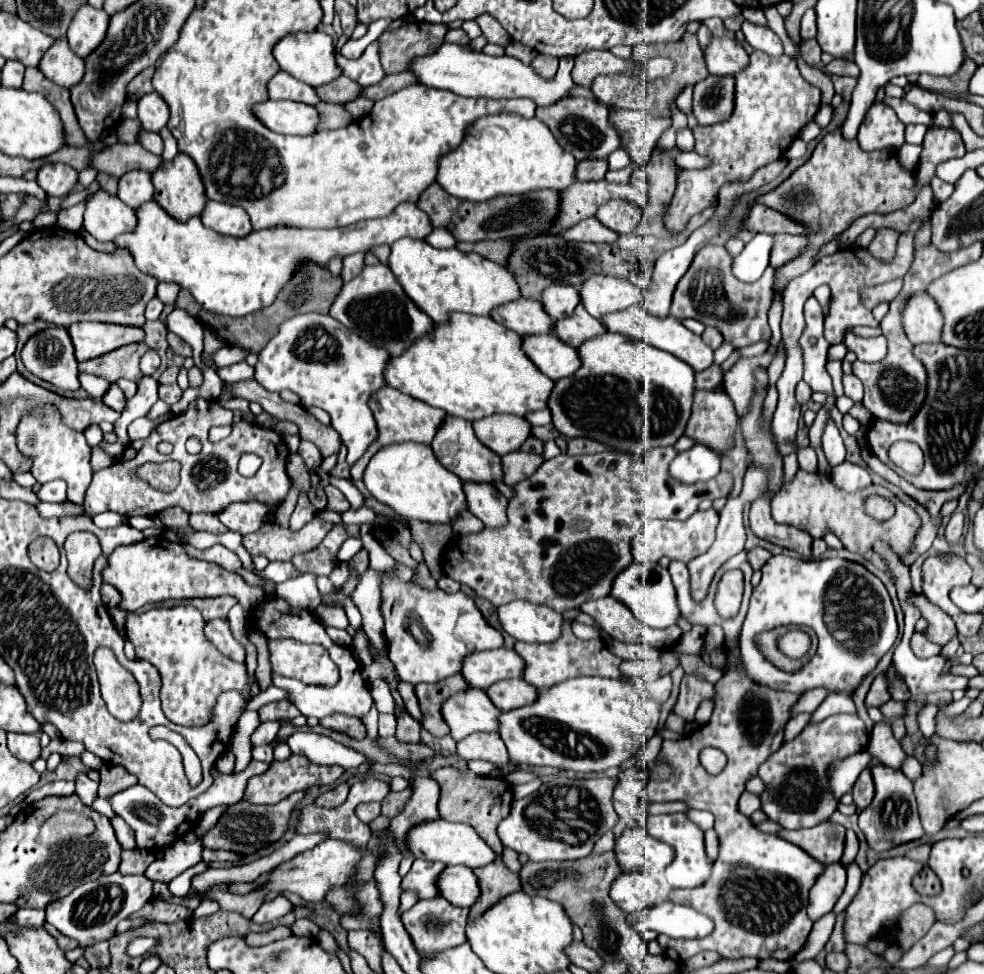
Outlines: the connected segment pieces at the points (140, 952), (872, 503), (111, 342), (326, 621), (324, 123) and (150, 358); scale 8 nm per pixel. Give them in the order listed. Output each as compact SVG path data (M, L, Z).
M148 939L147 941L133 941L127 948L127 953L131 957L143 956L150 952L156 946L156 939Z
M868 496L866 502L864 502L864 510L866 510L868 516L872 516L878 522L890 520L894 516L894 512L896 512L894 504L890 500L882 498L882 496Z
M78 322L78 324L72 324L68 332L76 348L78 362L108 354L108 350L112 352L132 342L144 342L144 330L136 326Z
M318 606L316 610L316 616L320 618L320 622L324 626L336 626L336 628L348 628L348 618L346 618L346 612L342 608L328 608L328 606Z
M318 102L314 106L318 110L320 122L318 122L318 132L320 130L334 130L334 128L342 128L348 126L354 118L352 114L344 108L344 104L330 104L330 102Z
M148 350L148 352L142 356L142 360L140 360L140 370L142 370L142 374L152 374L152 372L158 370L158 366L160 366L160 356L156 354L156 350Z

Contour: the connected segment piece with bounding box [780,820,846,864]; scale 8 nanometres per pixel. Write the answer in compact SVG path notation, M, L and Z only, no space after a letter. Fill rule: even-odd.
M830 820L816 824L814 828L804 830L782 830L780 836L796 846L800 846L804 852L808 852L814 860L824 864L840 862L844 854L844 826L834 824Z

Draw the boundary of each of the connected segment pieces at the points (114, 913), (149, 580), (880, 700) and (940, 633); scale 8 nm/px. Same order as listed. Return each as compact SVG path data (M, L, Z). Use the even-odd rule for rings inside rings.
M114 872L110 876L100 876L94 882L78 886L72 894L46 906L46 920L64 936L74 938L80 946L96 944L98 940L110 940L114 936L116 924L146 902L152 900L152 882L146 876L124 876Z
M164 536L146 538L136 546L118 546L108 556L108 566L102 570L102 582L112 584L122 594L118 608L124 612L134 612L148 602L164 602L168 598L186 600L234 596L246 610L264 600L264 592L256 586L246 584L240 574L228 572L214 562L192 558L180 544L172 544Z
M878 674L876 678L874 678L874 682L872 682L872 688L870 688L870 692L868 692L868 696L866 696L866 706L870 708L870 706L882 706L882 704L886 704L888 700L890 700L892 696L890 696L890 680L888 680L888 676L886 674Z
M910 592L910 598L908 602L920 610L922 618L928 622L924 634L928 636L930 642L938 644L938 646L946 646L952 638L958 636L956 632L956 624L952 622L952 618L948 618L948 614L944 614L940 608L932 606L924 596L916 594L916 592Z

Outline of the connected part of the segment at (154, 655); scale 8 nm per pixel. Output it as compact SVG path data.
M158 606L142 614L128 614L126 634L136 646L136 658L152 662L162 676L162 710L170 722L178 726L204 726L212 718L216 706L216 696L226 690L240 690L246 698L248 694L248 672L246 664L232 662L222 652L218 652L204 636L200 628L204 622L202 614L190 606Z

